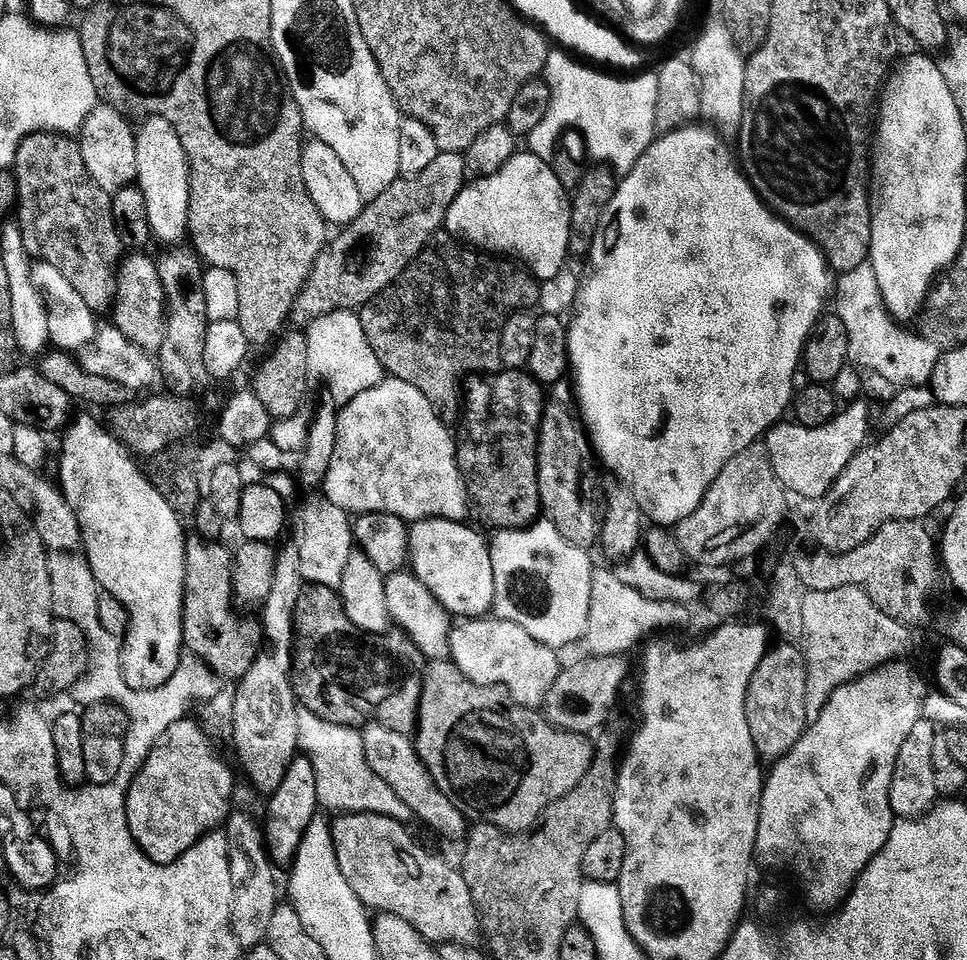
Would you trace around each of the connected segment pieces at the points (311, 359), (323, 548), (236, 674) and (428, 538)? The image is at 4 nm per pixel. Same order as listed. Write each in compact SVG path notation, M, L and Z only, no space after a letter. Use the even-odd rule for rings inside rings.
M351 311L331 312L329 316L317 316L306 328L308 338L308 366L313 377L321 376L328 383L328 392L336 406L349 404L358 394L378 386L386 378L384 367L378 362L370 342L366 342L366 334L361 328L359 315Z
M306 502L299 508L294 518L294 540L297 550L294 556L301 579L313 585L338 588L341 584L344 566L354 548L354 528L351 515L327 502Z
M189 541L187 550L187 572L184 579L183 596L183 638L185 649L198 657L220 679L238 682L250 666L257 660L264 644L263 625L256 619L238 616L234 610L232 595L232 561L234 559L231 549L226 549L218 544L207 546L204 542Z
M417 520L408 534L411 571L453 617L479 620L492 612L494 568L490 544L459 520Z

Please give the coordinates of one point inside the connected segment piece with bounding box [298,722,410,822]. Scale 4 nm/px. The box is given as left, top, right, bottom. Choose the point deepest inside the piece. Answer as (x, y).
(344, 782)

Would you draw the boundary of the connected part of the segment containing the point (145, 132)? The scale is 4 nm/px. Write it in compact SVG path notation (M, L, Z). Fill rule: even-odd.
M161 116L147 117L141 124L135 131L136 186L146 201L153 237L162 244L176 244L185 239L188 230L189 168L185 148L177 131Z

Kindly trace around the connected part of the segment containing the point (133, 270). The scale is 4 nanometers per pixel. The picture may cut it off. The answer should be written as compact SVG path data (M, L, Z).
M132 254L119 265L114 280L114 307L111 309L114 327L126 339L132 341L149 354L159 353L166 323L166 301L164 287L159 280L156 261L148 254Z

